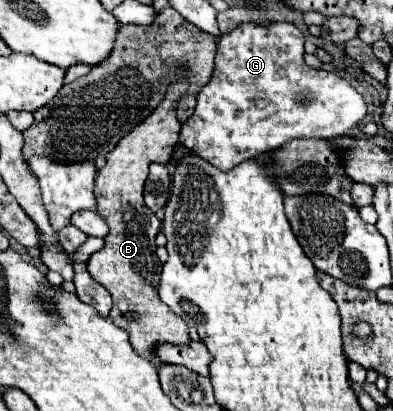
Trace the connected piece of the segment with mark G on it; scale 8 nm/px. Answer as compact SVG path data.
M244 23L218 39L214 73L198 93L192 117L182 123L180 145L210 161L218 169L228 171L246 159L272 153L292 139L340 137L358 127L368 113L364 95L336 73L308 67L304 63L304 43L302 31L292 23L270 23L270 27Z

